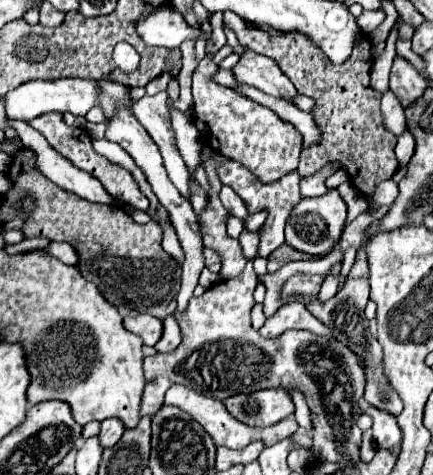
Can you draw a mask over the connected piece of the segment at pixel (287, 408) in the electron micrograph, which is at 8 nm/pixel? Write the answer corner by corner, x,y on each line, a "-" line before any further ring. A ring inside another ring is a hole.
281,387
261,389
247,395
233,395
225,399
225,407
233,417
251,427
275,425
277,421
283,421
295,411
291,395

